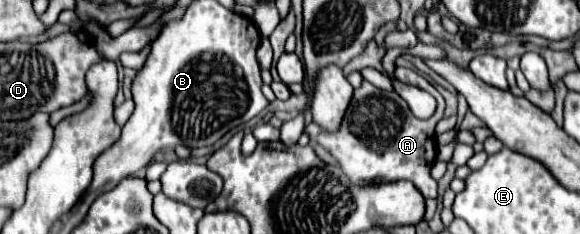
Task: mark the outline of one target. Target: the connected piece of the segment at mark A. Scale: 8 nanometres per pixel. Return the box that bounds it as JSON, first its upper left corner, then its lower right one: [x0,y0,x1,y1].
[305,82,445,198]

